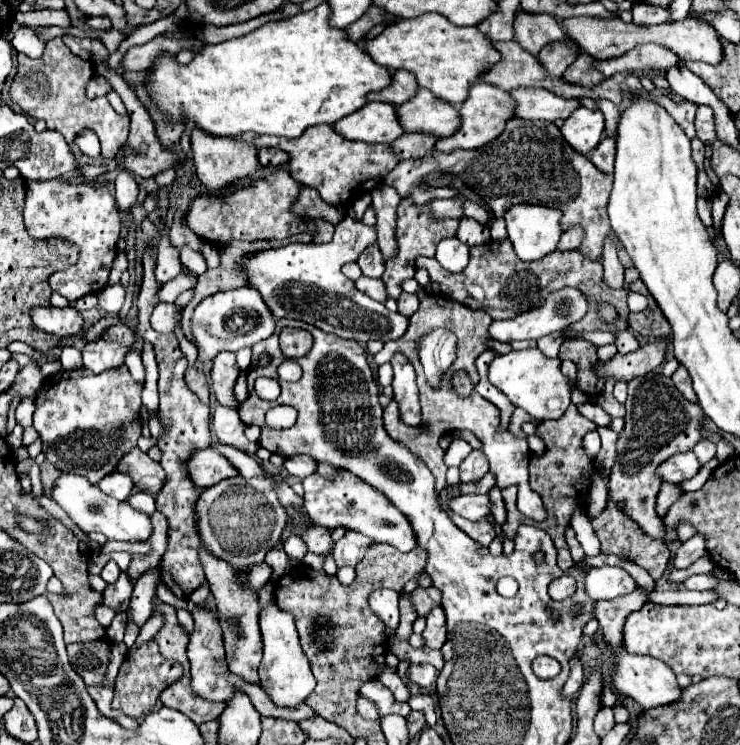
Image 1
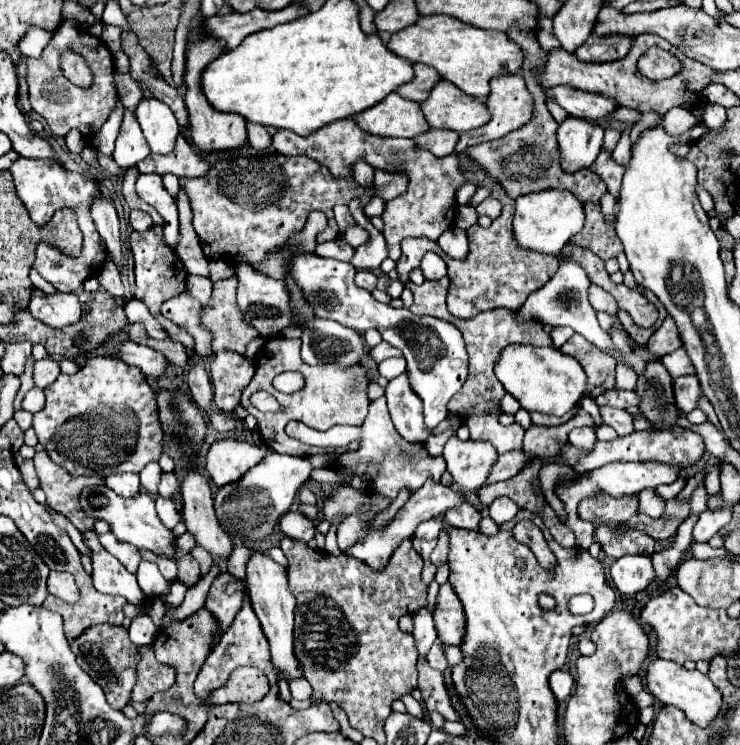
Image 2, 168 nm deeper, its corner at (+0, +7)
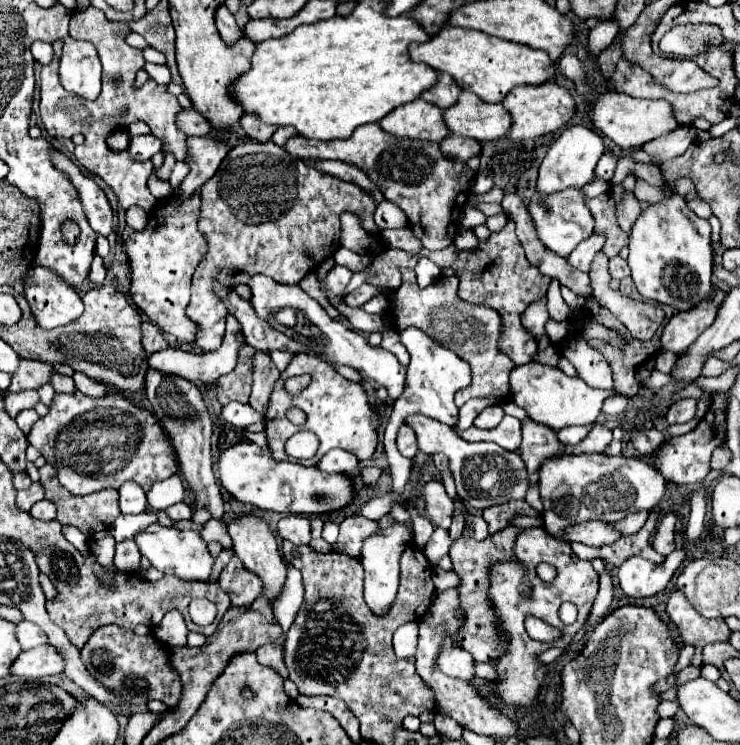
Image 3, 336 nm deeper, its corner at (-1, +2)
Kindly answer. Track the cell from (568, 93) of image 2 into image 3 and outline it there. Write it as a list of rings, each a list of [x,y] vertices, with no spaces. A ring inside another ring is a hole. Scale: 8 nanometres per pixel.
[[[606,92],[598,100],[594,100],[594,104],[588,108],[588,114],[592,116],[592,122],[596,124],[596,128],[602,130],[612,142],[616,142],[624,150],[644,146],[646,142],[680,128],[680,124],[674,118],[670,102],[640,100],[640,98],[632,98],[628,94],[620,94],[620,92]]]

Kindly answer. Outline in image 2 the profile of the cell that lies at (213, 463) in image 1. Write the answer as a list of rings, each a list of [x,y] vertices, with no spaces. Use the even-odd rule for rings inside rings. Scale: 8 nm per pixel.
[[[239,439],[215,441],[205,457],[205,469],[217,487],[237,481],[247,469],[259,463],[267,447],[255,447]]]

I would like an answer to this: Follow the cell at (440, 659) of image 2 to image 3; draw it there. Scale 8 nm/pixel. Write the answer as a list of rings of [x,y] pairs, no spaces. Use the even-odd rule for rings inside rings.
[[[444,638],[444,650],[440,652],[438,656],[438,668],[452,676],[452,678],[460,678],[460,680],[472,680],[476,674],[474,674],[474,658],[460,650],[460,648],[454,648],[452,646],[452,638]]]

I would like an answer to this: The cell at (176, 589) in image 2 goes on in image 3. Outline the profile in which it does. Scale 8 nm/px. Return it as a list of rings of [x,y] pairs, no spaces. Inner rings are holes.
[[[168,612],[166,616],[164,616],[164,620],[154,628],[154,636],[162,642],[162,644],[166,644],[166,646],[178,646],[178,648],[182,648],[182,646],[188,646],[188,642],[186,642],[186,636],[188,636],[188,628],[186,628],[186,624],[184,624],[184,618],[182,618],[182,614],[180,612]]]

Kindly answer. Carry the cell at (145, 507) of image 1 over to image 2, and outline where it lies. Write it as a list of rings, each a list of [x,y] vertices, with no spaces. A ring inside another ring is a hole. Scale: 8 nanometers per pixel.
[[[158,496],[155,504],[161,522],[168,529],[172,530],[182,520],[172,500]]]

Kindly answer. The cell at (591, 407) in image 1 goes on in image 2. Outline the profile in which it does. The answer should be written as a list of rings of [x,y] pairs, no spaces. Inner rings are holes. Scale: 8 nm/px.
[[[603,405],[599,407],[599,413],[601,413],[601,419],[605,425],[613,427],[621,437],[623,435],[629,435],[633,431],[633,425],[631,425],[631,415],[623,409],[615,409],[615,407],[609,407],[609,405]]]

